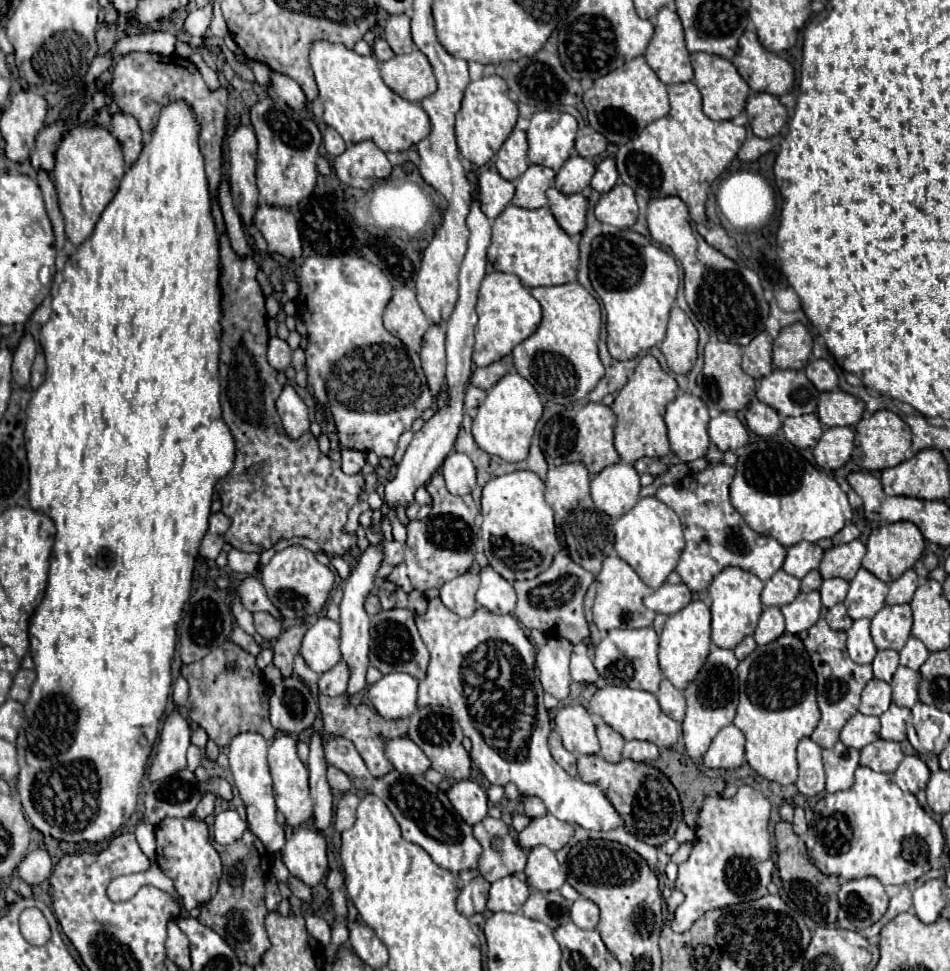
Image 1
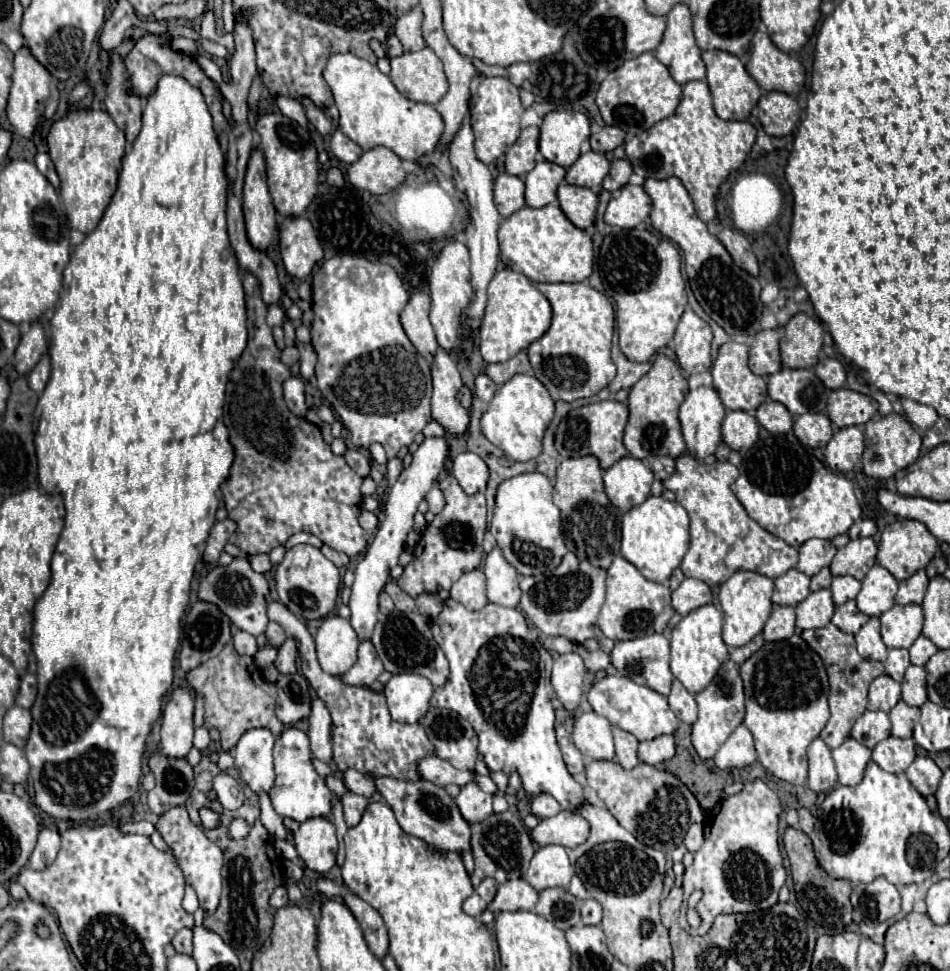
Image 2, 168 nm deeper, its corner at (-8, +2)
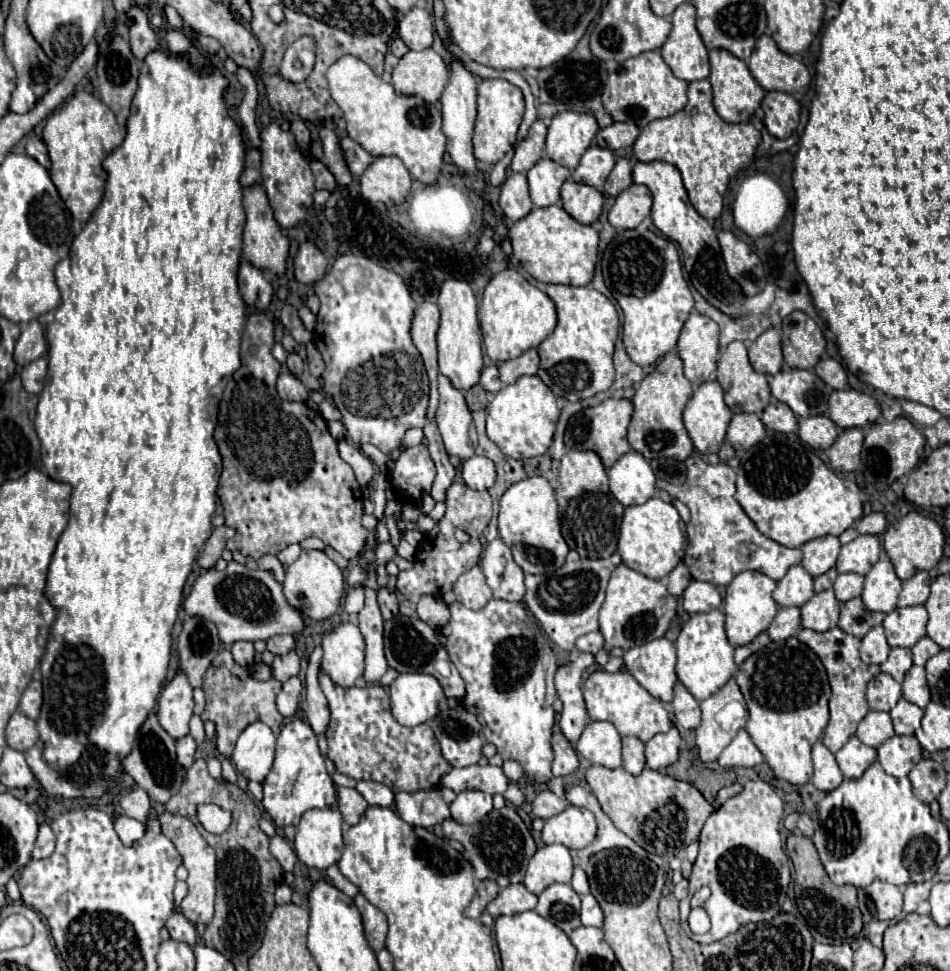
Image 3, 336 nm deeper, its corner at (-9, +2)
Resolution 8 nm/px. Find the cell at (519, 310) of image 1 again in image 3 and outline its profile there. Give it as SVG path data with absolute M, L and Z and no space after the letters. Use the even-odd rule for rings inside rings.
M505 269L497 273L485 287L479 309L479 323L487 357L493 363L503 363L519 357L527 349L537 347L547 335L553 333L557 323L555 303L543 291L533 287L519 271Z

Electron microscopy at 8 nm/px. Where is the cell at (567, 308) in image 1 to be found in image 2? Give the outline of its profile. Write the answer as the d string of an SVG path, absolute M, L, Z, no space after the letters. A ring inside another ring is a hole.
M538 283L536 289L546 295L554 311L550 329L528 347L536 379L548 387L552 399L576 401L596 395L616 375L610 359L615 319L612 303L588 283Z

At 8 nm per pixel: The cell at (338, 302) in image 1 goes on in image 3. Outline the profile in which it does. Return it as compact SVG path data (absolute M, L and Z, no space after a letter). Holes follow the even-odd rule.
M361 253L337 257L331 271L313 289L321 301L315 325L315 347L325 361L325 371L321 375L323 391L333 397L335 407L341 411L341 423L353 445L361 447L363 443L373 443L389 455L401 445L407 429L425 427L427 423L429 379L409 335L415 301L395 271L373 263Z

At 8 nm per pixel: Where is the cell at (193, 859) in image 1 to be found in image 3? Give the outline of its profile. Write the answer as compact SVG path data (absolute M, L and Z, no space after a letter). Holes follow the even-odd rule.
M165 811L165 813L159 815L159 821L161 821L161 831L175 843L177 851L183 857L183 865L189 871L189 877L187 877L189 893L187 893L187 897L181 903L183 915L195 925L207 925L211 921L211 917L213 917L213 899L215 899L215 881L217 881L215 849L199 835L197 827L189 819Z

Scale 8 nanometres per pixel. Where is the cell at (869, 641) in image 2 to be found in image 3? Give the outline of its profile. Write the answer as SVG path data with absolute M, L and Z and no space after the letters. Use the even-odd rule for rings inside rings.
M877 625L873 627L863 639L861 639L861 659L863 663L875 663L875 665L881 665L887 661L889 657L889 643L885 639L885 633L883 633L883 627Z

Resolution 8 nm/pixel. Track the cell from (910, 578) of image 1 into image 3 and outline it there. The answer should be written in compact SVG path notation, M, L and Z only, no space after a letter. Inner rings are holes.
M917 571L911 579L903 581L903 591L899 595L899 607L909 607L909 605L921 605L929 597L929 573L927 571Z

